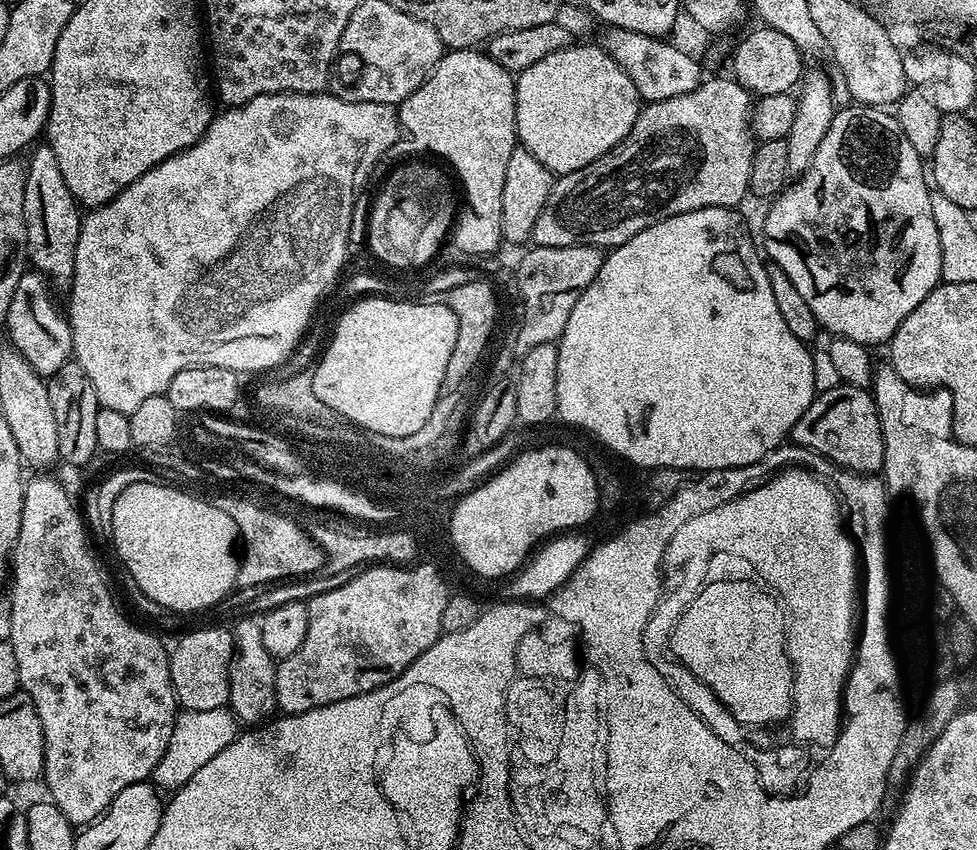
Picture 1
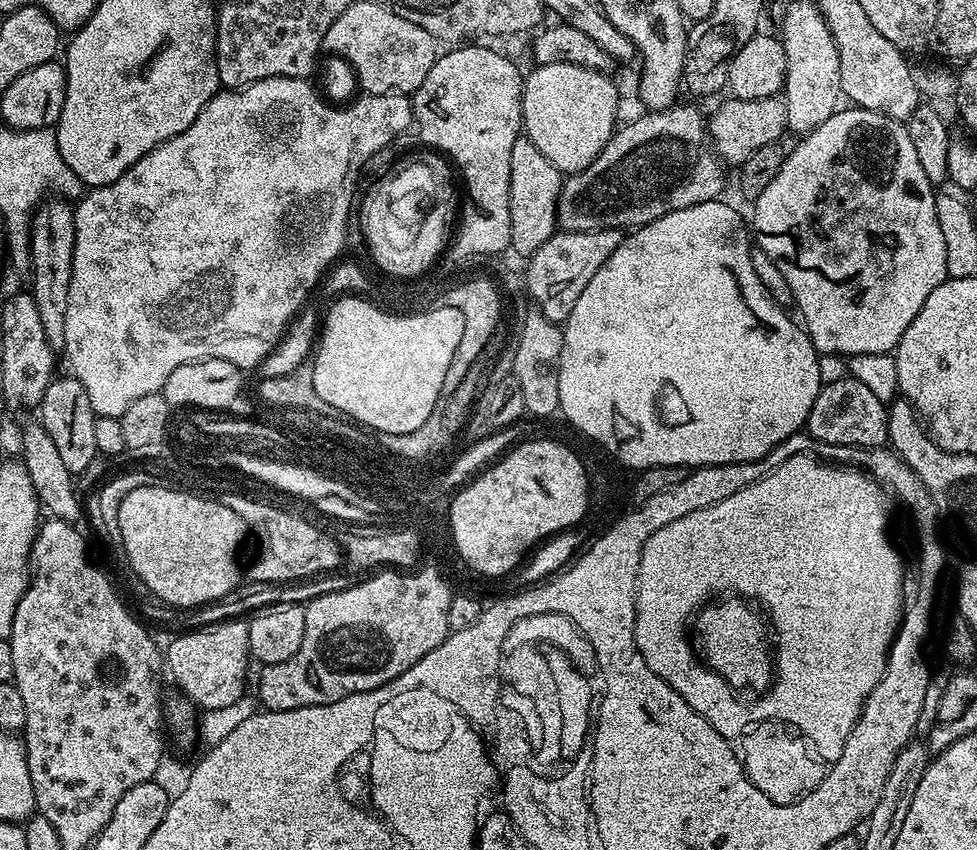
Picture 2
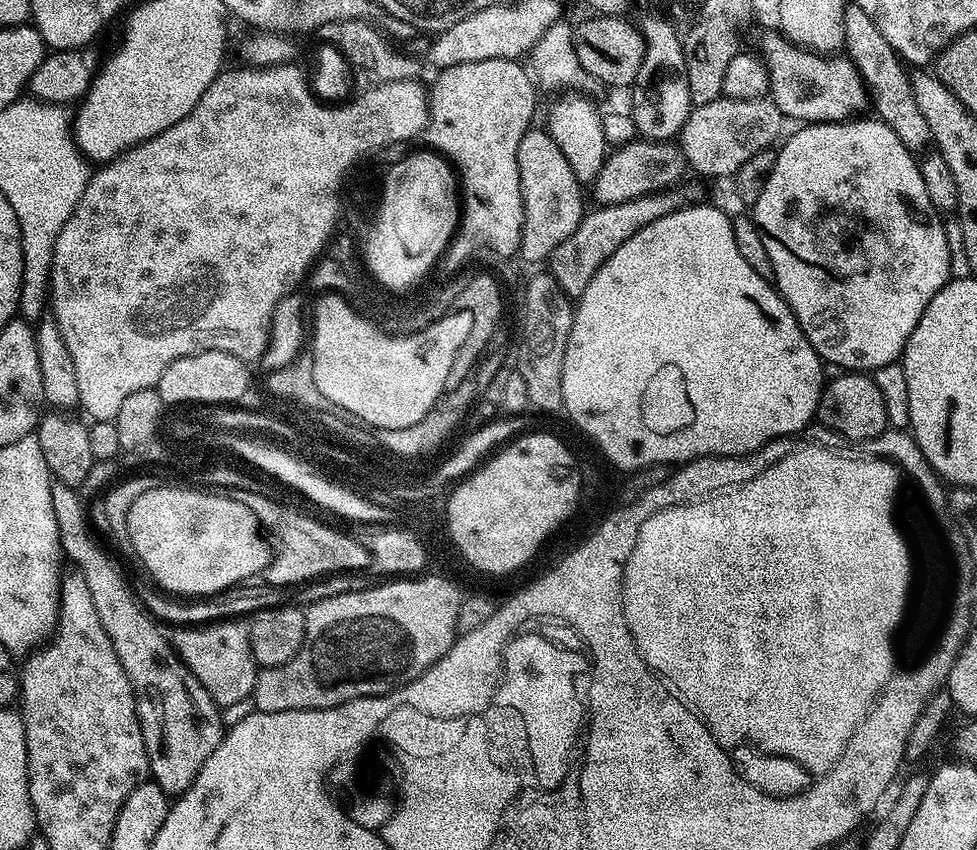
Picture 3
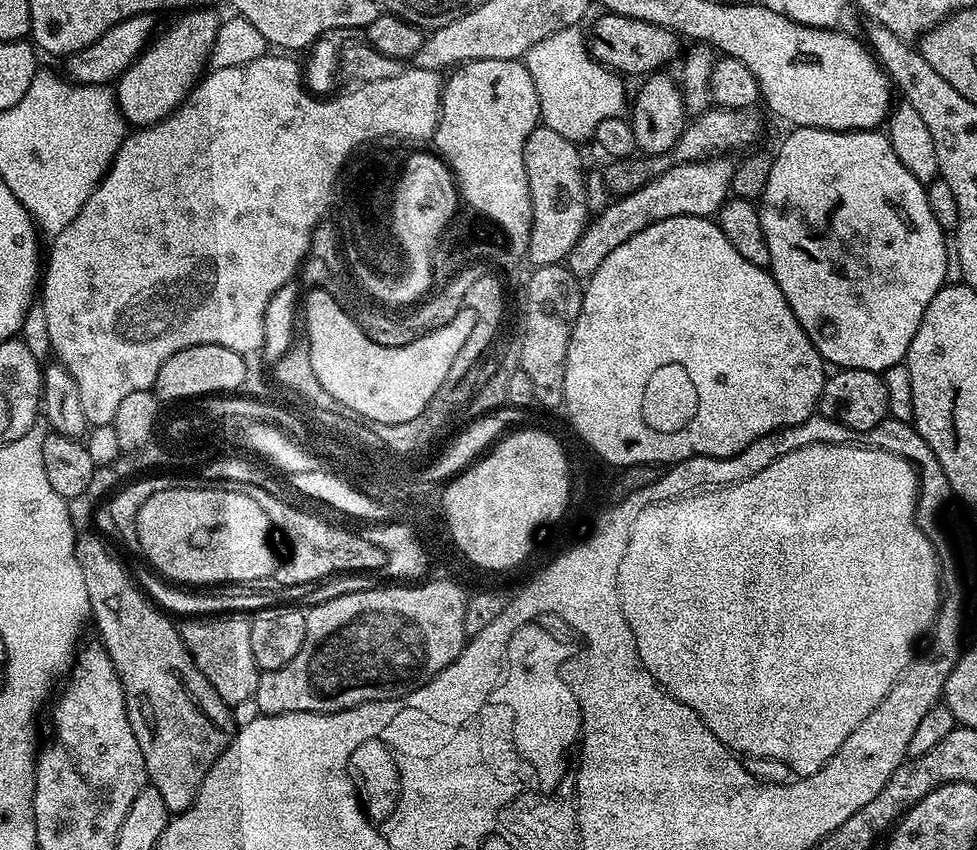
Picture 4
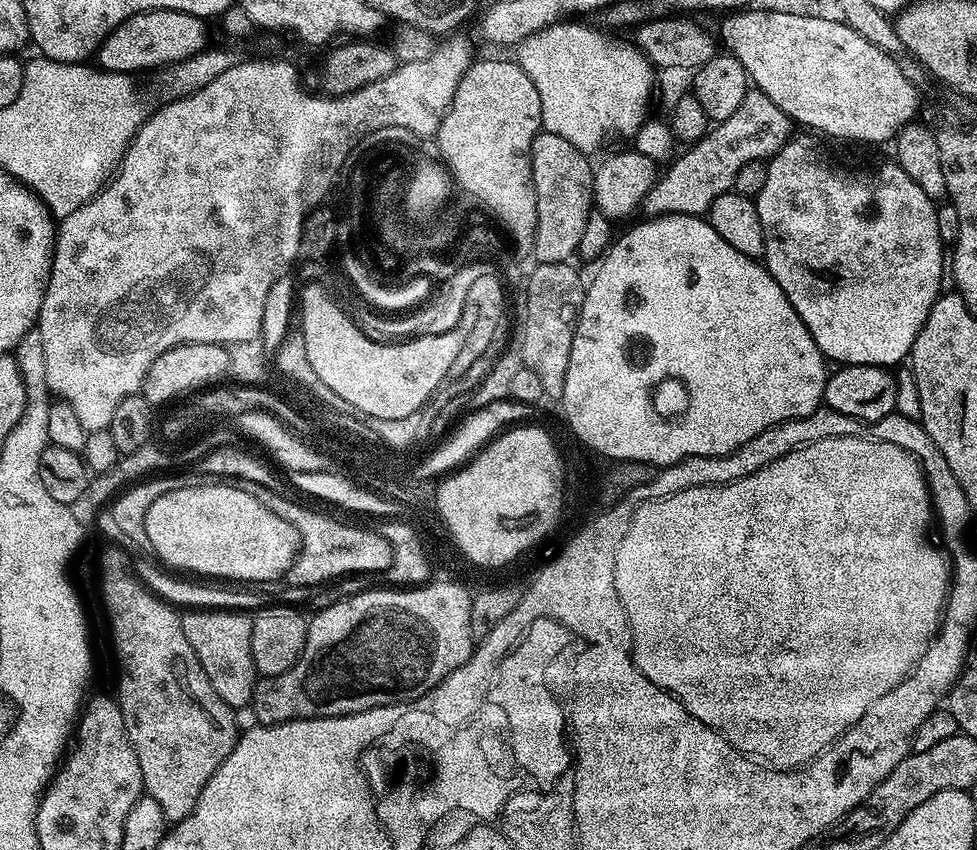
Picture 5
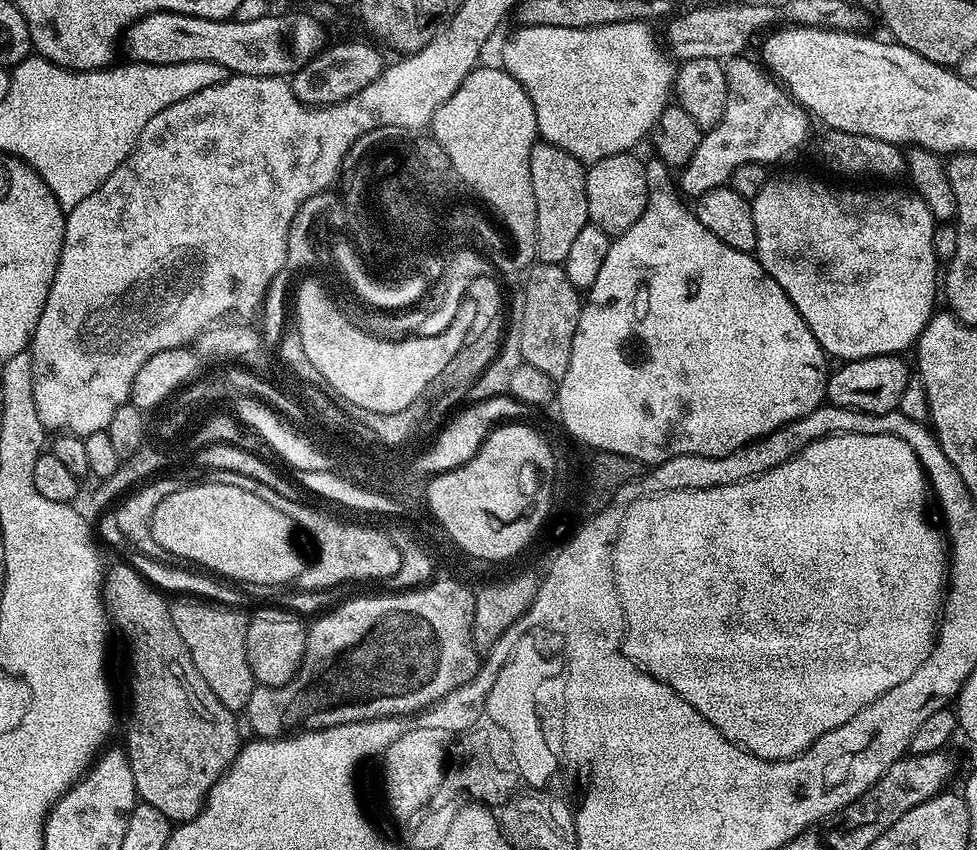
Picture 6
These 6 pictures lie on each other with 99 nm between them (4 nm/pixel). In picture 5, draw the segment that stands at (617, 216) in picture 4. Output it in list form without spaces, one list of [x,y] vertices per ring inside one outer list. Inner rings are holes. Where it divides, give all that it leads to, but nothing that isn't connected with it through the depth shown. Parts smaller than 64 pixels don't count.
[[[749,90],[730,118],[719,121],[697,144],[671,161],[673,164],[665,170],[664,177],[661,175],[655,181],[645,197],[643,215],[651,218],[666,216],[669,212],[687,216],[707,213],[710,202],[714,202],[718,194],[731,189],[739,168],[751,160],[767,161],[775,156],[793,135],[792,128],[794,121],[781,108],[774,106],[764,92]]]

